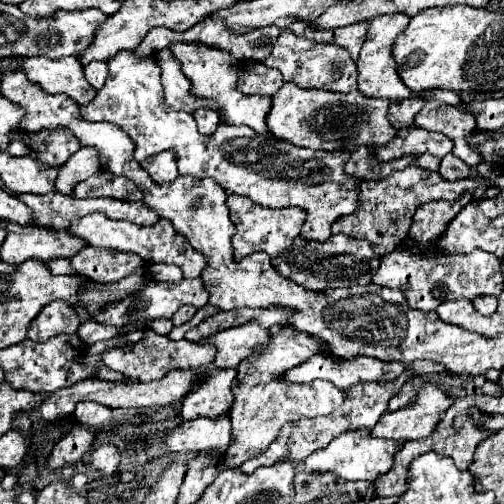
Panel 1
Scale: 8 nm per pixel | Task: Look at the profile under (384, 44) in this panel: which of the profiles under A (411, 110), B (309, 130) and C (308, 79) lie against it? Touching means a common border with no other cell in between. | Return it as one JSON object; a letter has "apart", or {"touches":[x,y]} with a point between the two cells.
{"A":{"touches":[402,97]},"B":{"touches":[373,96]},"C":{"touches":[357,74]}}

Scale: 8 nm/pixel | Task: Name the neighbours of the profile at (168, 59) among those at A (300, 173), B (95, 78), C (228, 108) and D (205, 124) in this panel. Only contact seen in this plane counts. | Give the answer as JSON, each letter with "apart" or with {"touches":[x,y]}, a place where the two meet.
{"A":{"touches":[163,90]},"B":"apart","C":{"touches":[191,85]},"D":{"touches":[210,110]}}

